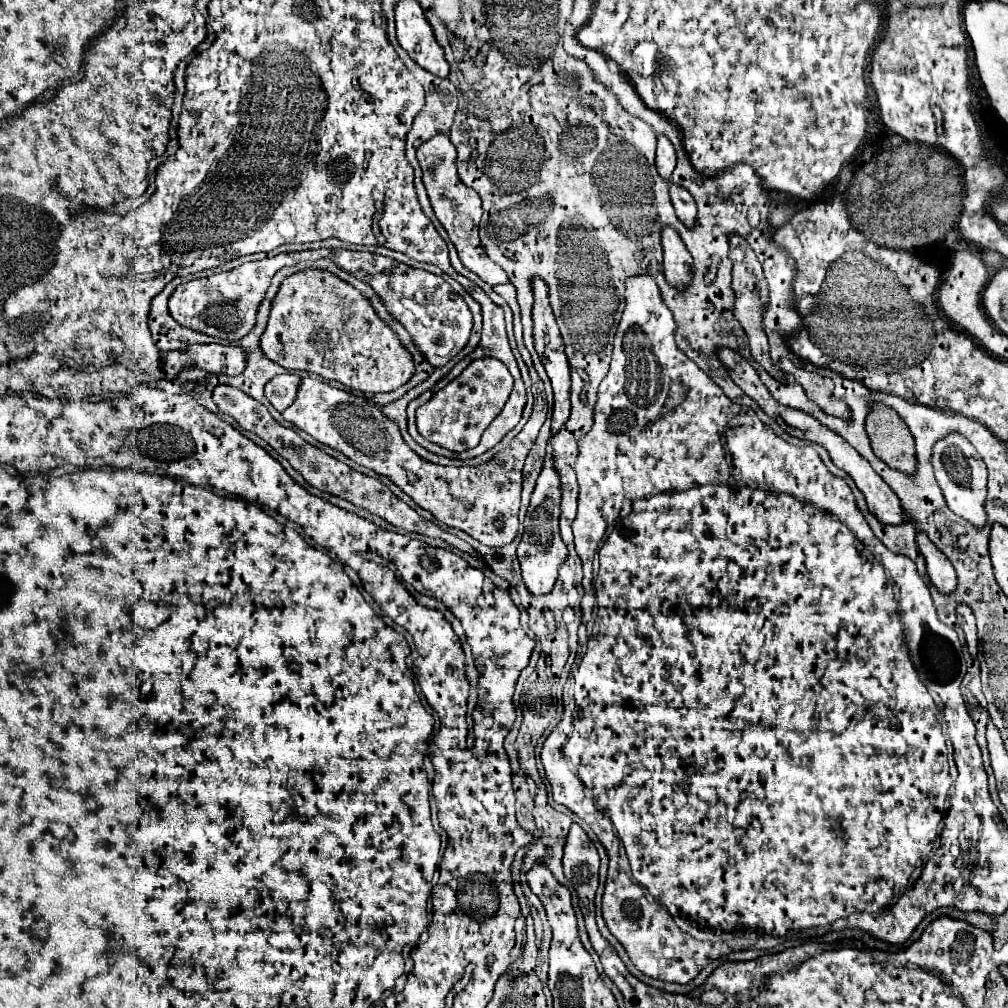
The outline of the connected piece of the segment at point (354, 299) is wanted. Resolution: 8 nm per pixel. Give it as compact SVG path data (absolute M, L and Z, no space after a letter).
M306 268L282 280L270 306L260 350L284 368L306 370L364 394L392 392L404 386L416 372L412 354L376 314L370 300L336 274L320 268Z

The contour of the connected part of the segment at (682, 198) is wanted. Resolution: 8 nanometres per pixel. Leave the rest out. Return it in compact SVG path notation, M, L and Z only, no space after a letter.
M672 182L672 184L670 184L670 198L672 198L672 204L674 204L674 208L676 208L676 216L678 216L688 228L692 228L692 226L694 226L694 220L696 220L696 202L694 202L692 194Z

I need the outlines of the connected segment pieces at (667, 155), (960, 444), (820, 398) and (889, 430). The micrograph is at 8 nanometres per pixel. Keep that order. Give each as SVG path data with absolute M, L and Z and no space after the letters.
M664 134L658 136L658 148L656 148L656 166L662 178L670 178L670 174L674 172L676 166L676 150L672 146L672 142L668 138L664 138Z
M960 432L946 434L944 438L936 440L932 448L932 466L934 466L936 482L940 490L944 492L946 504L952 508L952 512L958 514L960 518L966 518L976 528L984 526L986 522L986 510L984 510L986 466L984 466L984 460L976 454L976 448Z
M788 358L780 360L780 368L786 374L792 374L802 384L802 388L806 390L806 396L810 400L814 400L814 404L820 410L824 410L826 414L832 414L832 416L840 416L844 420L850 418L850 408L846 406L846 402L832 398L834 384L830 378L824 378L824 376L814 374L814 372L806 372L806 370L798 368L796 364L792 364Z
M874 402L866 418L866 432L874 454L894 470L916 472L914 438L904 420L886 404Z

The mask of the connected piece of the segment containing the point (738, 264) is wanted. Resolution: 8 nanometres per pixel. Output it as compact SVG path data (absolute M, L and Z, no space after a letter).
M728 234L728 244L730 244L730 254L728 258L732 260L732 288L736 292L736 308L734 308L734 314L736 314L736 320L740 322L740 326L744 328L746 336L748 336L748 342L750 342L750 350L752 350L752 356L756 358L756 362L768 370L776 380L784 380L784 372L782 370L776 370L776 366L770 362L770 356L768 356L768 336L764 332L764 326L762 326L762 312L764 308L768 306L768 284L764 282L764 274L762 274L762 266L760 262L756 260L752 248L748 246L748 242L738 236L738 234Z

